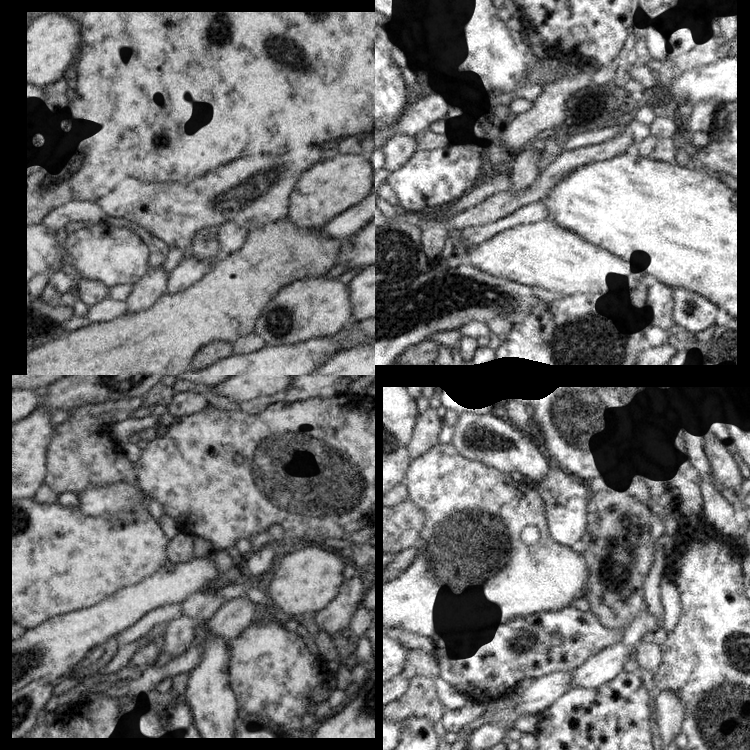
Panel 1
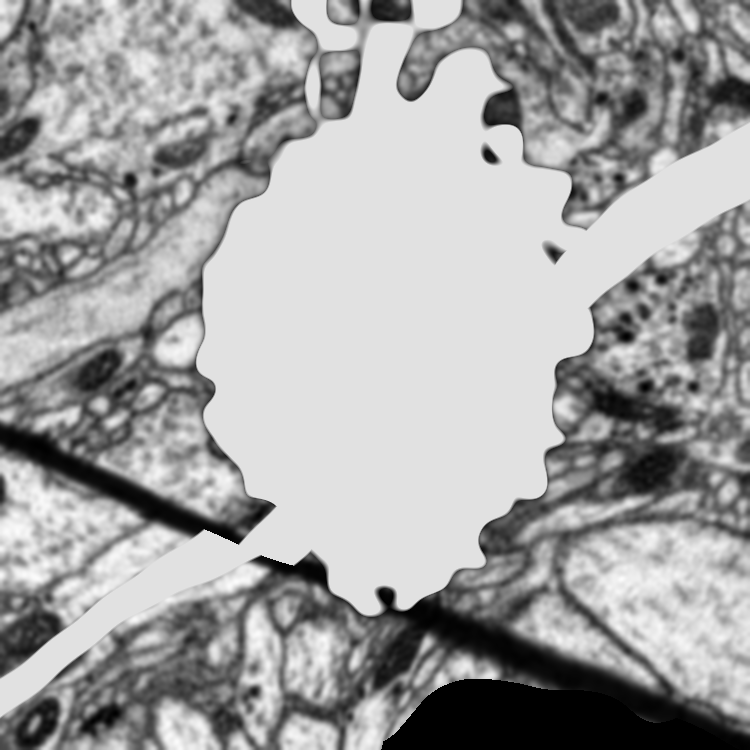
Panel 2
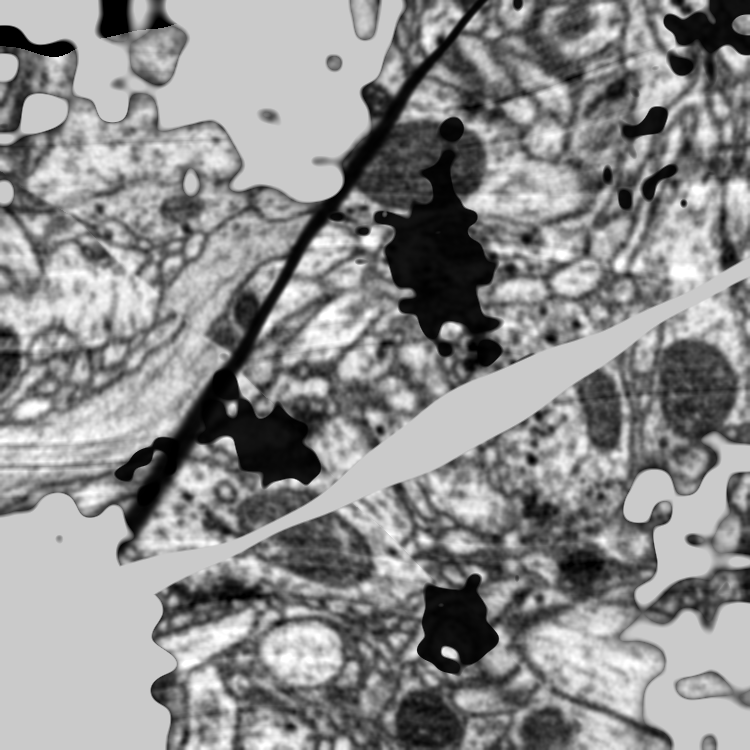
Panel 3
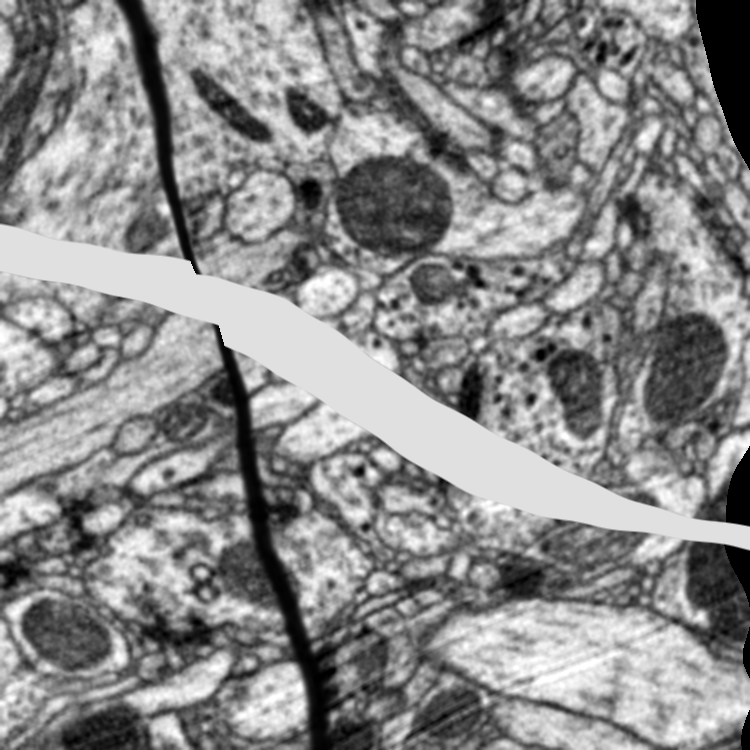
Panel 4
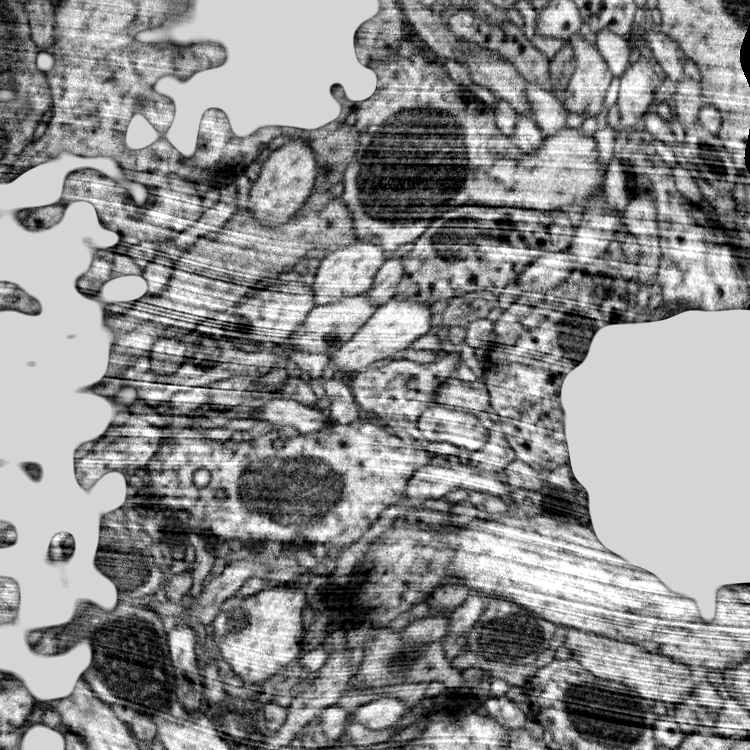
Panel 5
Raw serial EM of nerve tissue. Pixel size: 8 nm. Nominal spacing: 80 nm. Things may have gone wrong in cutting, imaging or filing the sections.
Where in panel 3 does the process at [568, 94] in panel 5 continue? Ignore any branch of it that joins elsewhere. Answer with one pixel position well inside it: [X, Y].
[662, 82]

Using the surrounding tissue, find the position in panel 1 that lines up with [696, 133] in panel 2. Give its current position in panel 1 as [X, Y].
[676, 586]

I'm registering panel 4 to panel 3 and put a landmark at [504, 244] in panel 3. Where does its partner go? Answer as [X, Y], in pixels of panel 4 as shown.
[479, 284]

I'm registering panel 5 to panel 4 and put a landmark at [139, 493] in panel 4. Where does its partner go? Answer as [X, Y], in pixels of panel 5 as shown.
[171, 418]

